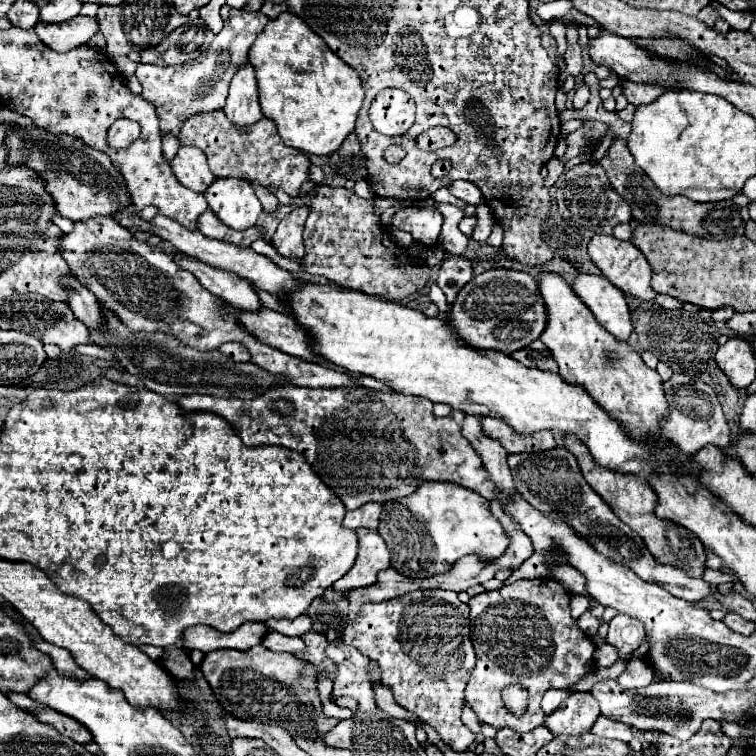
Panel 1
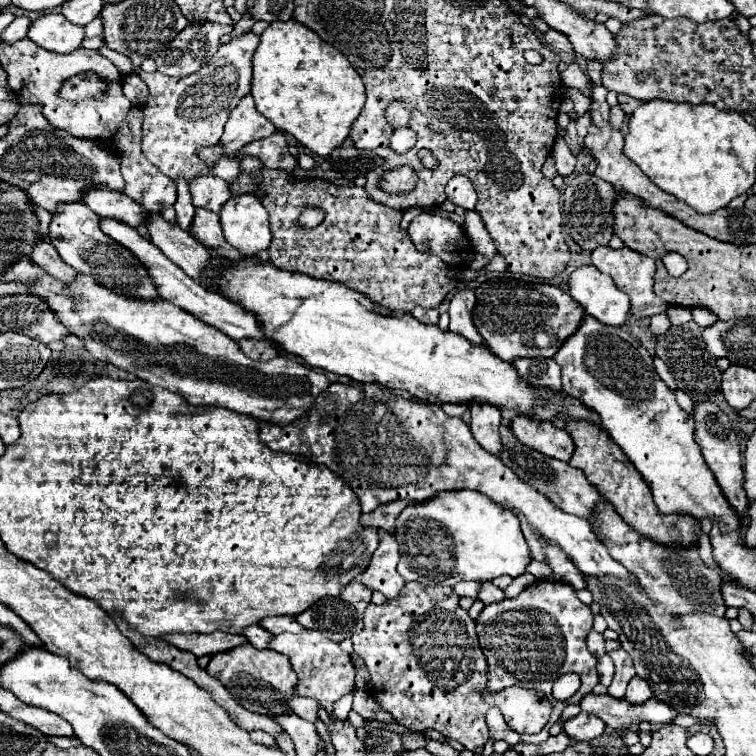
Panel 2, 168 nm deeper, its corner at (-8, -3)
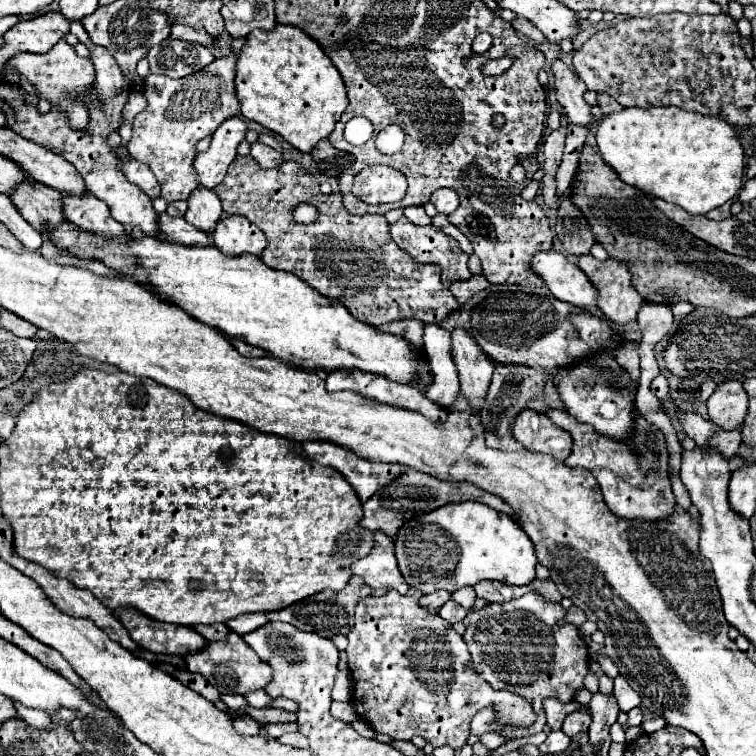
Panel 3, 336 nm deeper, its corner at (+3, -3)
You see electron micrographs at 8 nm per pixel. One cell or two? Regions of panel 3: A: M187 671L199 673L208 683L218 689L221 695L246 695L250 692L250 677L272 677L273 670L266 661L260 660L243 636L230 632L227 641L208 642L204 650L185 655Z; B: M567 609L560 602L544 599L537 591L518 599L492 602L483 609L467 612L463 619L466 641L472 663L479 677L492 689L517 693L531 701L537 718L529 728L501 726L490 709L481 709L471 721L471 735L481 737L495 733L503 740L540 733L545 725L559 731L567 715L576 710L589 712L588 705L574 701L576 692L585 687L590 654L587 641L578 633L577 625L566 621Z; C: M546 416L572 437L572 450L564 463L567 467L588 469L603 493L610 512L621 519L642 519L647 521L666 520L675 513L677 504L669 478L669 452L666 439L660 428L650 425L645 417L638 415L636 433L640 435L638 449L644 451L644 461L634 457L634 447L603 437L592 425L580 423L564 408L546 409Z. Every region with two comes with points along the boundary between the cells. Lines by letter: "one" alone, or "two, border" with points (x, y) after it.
A: one
B: two, border (573, 700), (562, 702), (556, 698), (548, 697), (542, 703), (547, 724)
C: one

